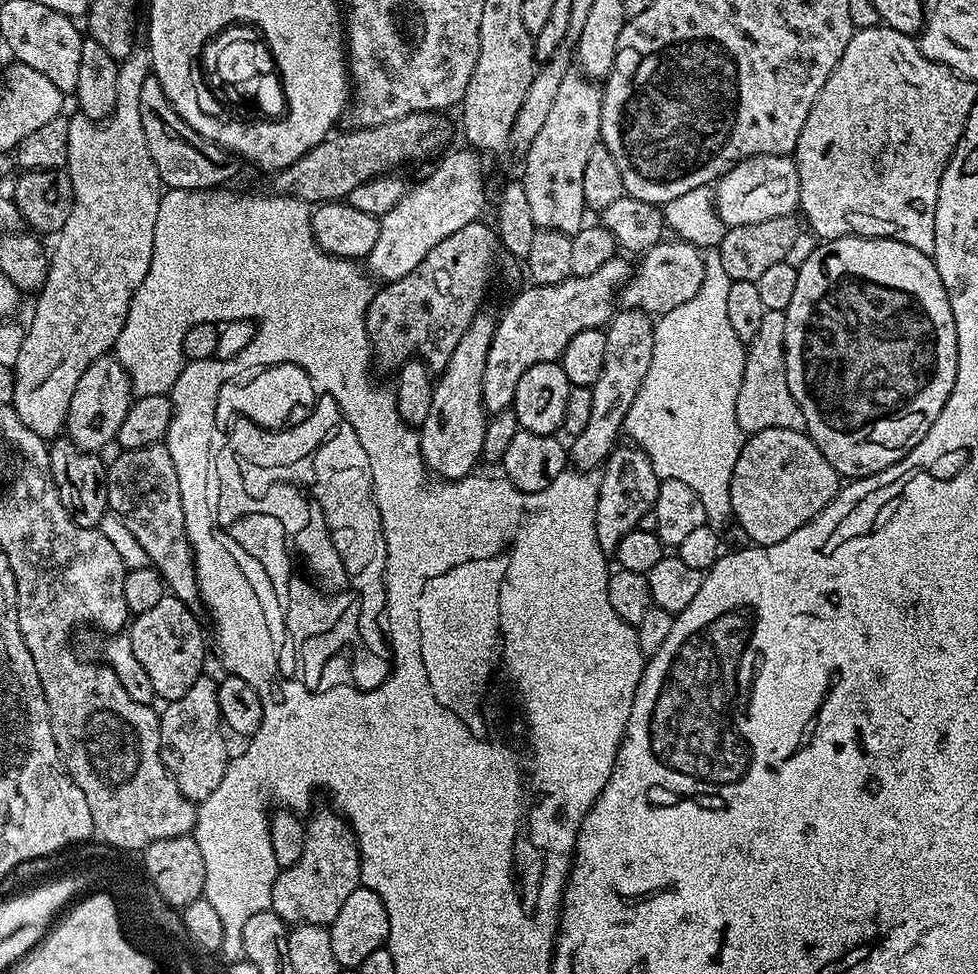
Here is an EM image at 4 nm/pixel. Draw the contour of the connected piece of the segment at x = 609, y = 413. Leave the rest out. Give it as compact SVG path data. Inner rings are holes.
M620 310L613 315L606 325L606 362L602 366L602 374L598 374L598 382L592 384L594 402L590 413L590 423L586 430L578 434L570 444L570 460L577 469L596 470L608 459L608 455L617 447L616 439L622 436L622 429L626 422L626 414L630 414L630 406L642 386L642 378L646 378L646 370L650 370L650 358L656 352L656 334L654 320L647 312L635 310Z

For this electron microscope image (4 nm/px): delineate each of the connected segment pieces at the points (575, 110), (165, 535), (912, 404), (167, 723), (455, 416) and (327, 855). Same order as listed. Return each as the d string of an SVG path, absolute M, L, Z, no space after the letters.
M576 70L567 72L562 78L562 86L558 86L558 98L554 98L554 107L542 130L538 130L534 142L530 142L527 152L523 153L522 179L537 229L558 230L573 237L577 230L585 227L582 173L586 170L590 150L594 150L600 140L601 95L602 88L597 81Z
M167 443L142 446L138 450L121 451L113 464L107 465L108 510L125 524L138 541L147 563L157 568L164 580L164 587L183 604L196 606L201 603L200 587L196 577L196 556L186 534L182 514L182 494L178 490L178 470L170 458Z
M843 236L837 240L825 240L817 243L816 249L810 254L810 258L806 258L806 262L799 264L798 283L794 289L790 306L783 313L786 318L786 338L784 339L786 382L790 382L790 394L794 394L794 398L806 418L808 437L816 443L818 450L822 450L826 462L830 462L830 466L834 466L834 470L841 478L859 478L872 476L876 472L894 466L902 458L906 458L906 454L910 454L910 450L914 450L914 446L918 446L918 442L922 442L922 438L926 438L930 426L934 426L934 418L938 418L938 414L942 414L942 406L946 406L946 398L950 398L950 390L954 390L954 378L958 374L958 330L954 330L954 310L950 310L950 298L946 294L946 286L942 286L942 274L938 274L935 259L929 253L914 250L914 246L906 246L906 242L897 240L877 240L871 236Z
M201 674L182 694L182 698L169 700L159 713L160 718L160 757L166 770L178 782L178 790L188 800L199 802L214 794L218 782L228 769L230 751L224 741L225 729L222 727L220 711L218 710L218 680L217 677Z
M480 311L470 322L462 342L454 346L454 354L450 354L450 362L446 362L443 372L439 373L435 381L432 397L430 398L430 414L426 414L426 422L419 425L420 453L424 464L433 477L442 480L461 480L464 476L473 475L476 463L481 463L484 451L482 438L486 438L486 426L490 416L484 406L484 383L482 374L486 374L486 354L490 354L490 346L494 338L497 317L487 316L487 311Z
M339 811L316 812L306 824L306 850L302 850L302 858L293 868L282 868L276 873L276 881L272 887L271 911L278 914L285 924L323 924L330 926L334 918L338 918L338 910L342 910L346 898L354 894L356 888L361 887L360 882L360 851L352 825L344 819Z

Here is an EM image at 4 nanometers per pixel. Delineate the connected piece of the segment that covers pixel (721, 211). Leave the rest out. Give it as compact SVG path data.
M748 156L714 184L715 211L728 228L791 216L800 206L800 179L795 159L786 156Z

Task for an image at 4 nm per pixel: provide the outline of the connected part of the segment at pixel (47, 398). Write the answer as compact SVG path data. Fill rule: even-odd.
M133 47L132 52L120 64L120 73L116 79L116 89L118 98L112 113L105 120L92 120L83 114L76 114L68 120L68 133L70 142L68 143L68 166L67 174L74 190L74 202L70 210L70 218L66 218L66 226L55 237L56 245L51 245L50 259L48 261L48 273L46 282L35 297L36 309L32 312L32 321L26 324L24 328L24 341L22 350L18 350L18 358L14 365L16 377L14 378L14 398L12 399L12 408L22 418L24 424L34 430L34 434L45 438L51 438L56 431L65 427L68 418L68 407L70 398L74 398L74 386L78 386L78 378L86 374L86 366L94 362L99 356L109 355L116 347L116 340L122 334L122 326L126 326L126 314L130 310L130 302L138 290L138 286L144 284L146 270L150 270L150 258L154 254L154 222L158 222L158 206L162 195L162 185L158 166L154 166L154 158L150 158L150 149L146 146L146 134L142 134L142 110L140 109L140 95L142 94L142 82L150 75L152 66L152 57L148 54L147 47Z

